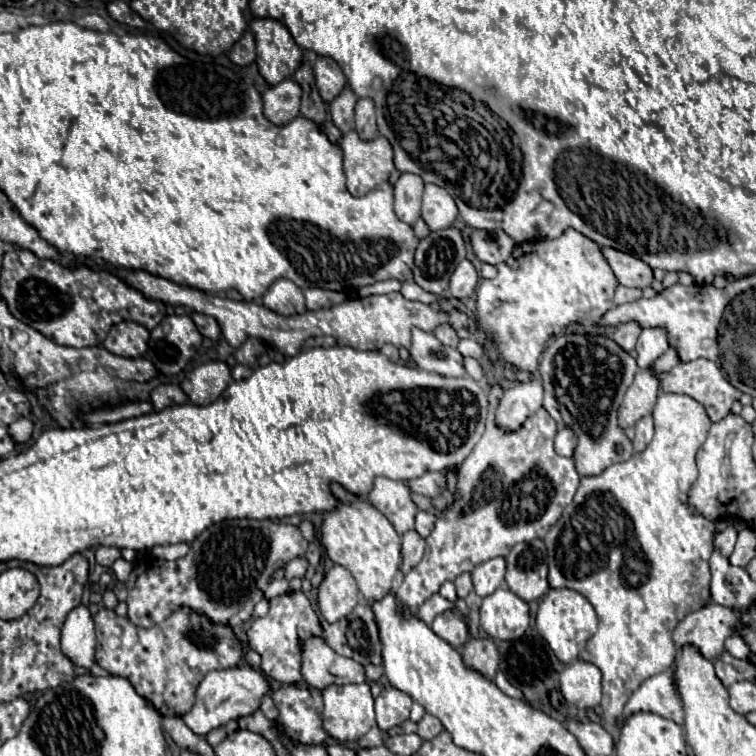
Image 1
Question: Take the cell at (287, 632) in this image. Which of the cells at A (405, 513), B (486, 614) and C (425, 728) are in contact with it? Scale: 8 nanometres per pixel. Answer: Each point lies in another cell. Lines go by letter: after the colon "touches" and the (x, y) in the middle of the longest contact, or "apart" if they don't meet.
A: apart
B: apart
C: apart

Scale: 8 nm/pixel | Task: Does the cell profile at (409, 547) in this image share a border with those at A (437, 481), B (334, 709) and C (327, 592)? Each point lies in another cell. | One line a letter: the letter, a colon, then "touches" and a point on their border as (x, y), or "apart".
A: apart
B: apart
C: apart

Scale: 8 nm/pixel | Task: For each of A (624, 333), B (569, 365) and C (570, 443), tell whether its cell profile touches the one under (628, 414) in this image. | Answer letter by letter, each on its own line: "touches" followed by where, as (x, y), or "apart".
A: apart
B: touches (621, 402)
C: apart

